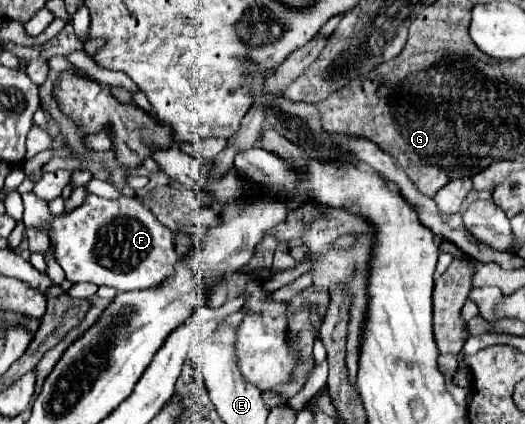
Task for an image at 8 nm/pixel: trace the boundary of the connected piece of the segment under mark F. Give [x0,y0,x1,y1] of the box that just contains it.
[24,193,176,291]

